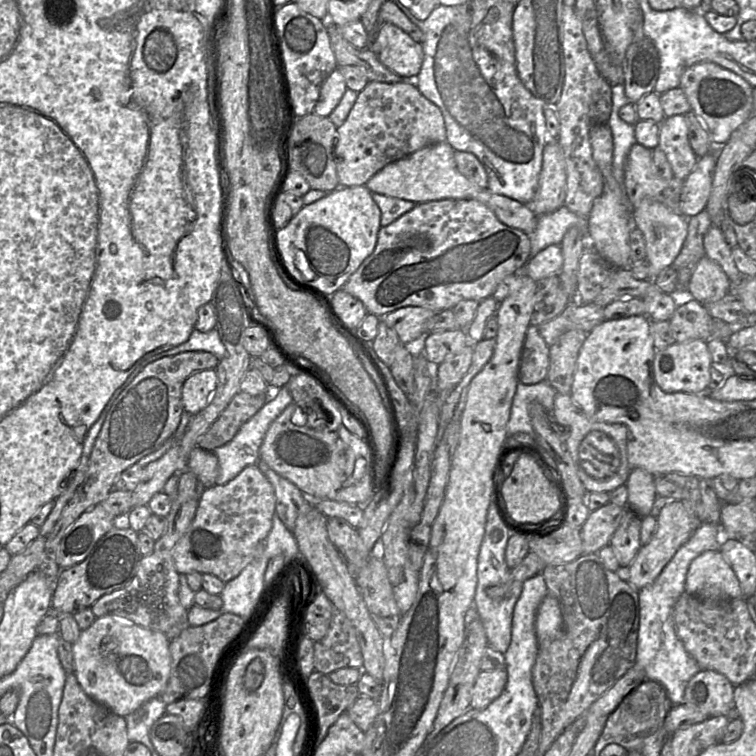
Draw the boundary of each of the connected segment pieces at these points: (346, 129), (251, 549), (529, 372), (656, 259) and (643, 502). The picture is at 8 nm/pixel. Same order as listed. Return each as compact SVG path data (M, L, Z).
M414 80L396 83L370 81L358 93L344 123L337 128L334 158L339 187L366 185L366 182L387 164L399 160L427 145L446 141L446 128L440 109L424 97Z
M256 464L246 466L224 485L206 488L190 527L172 550L177 572L209 573L224 583L233 579L254 559L255 547L269 534L275 513L274 487Z
M530 325L526 331L521 353L518 379L525 385L546 380L549 367L549 346L539 333L538 326Z
M643 199L637 207L632 209L634 227L639 229L645 240L646 257L650 266L650 276L655 277L662 270L671 266L681 248L688 233L688 218L678 211L672 211L662 203Z
M633 468L627 479L627 509L641 518L651 514L657 495L655 476L642 468Z

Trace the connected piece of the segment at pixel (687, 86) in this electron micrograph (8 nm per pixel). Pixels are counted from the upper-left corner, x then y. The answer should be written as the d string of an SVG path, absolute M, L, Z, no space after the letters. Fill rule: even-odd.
M701 62L687 68L681 76L680 86L691 110L707 128L712 144L726 144L731 134L753 114L753 87L742 77L712 62Z

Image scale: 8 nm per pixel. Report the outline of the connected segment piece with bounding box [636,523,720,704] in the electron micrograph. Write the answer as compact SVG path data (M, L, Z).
M702 523L692 536L677 550L660 575L639 590L640 622L636 663L643 667L646 679L659 682L672 704L684 704L684 691L689 680L700 670L677 637L673 624L673 609L685 592L685 581L691 562L708 550L719 550L720 525Z

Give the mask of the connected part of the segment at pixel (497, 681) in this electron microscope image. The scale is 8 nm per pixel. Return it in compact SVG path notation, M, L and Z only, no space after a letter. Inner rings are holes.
M503 670L481 671L472 689L470 707L485 709L501 695L507 683L507 672Z

